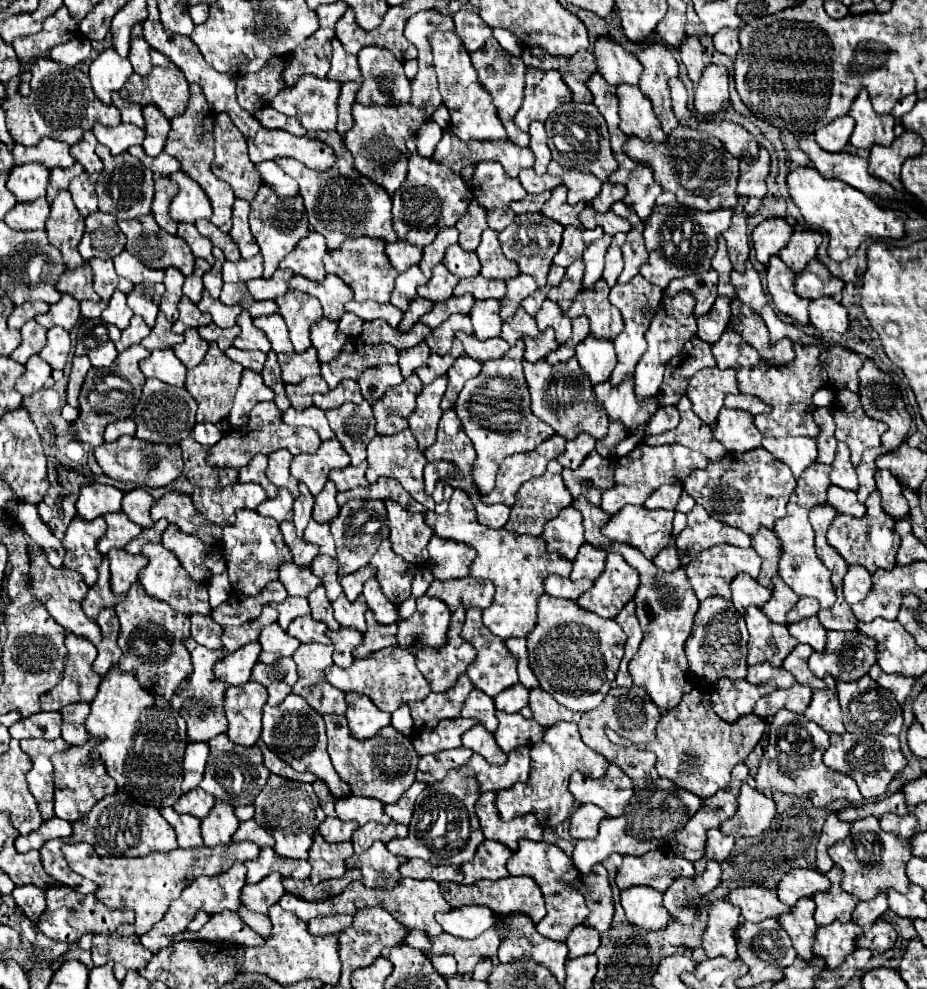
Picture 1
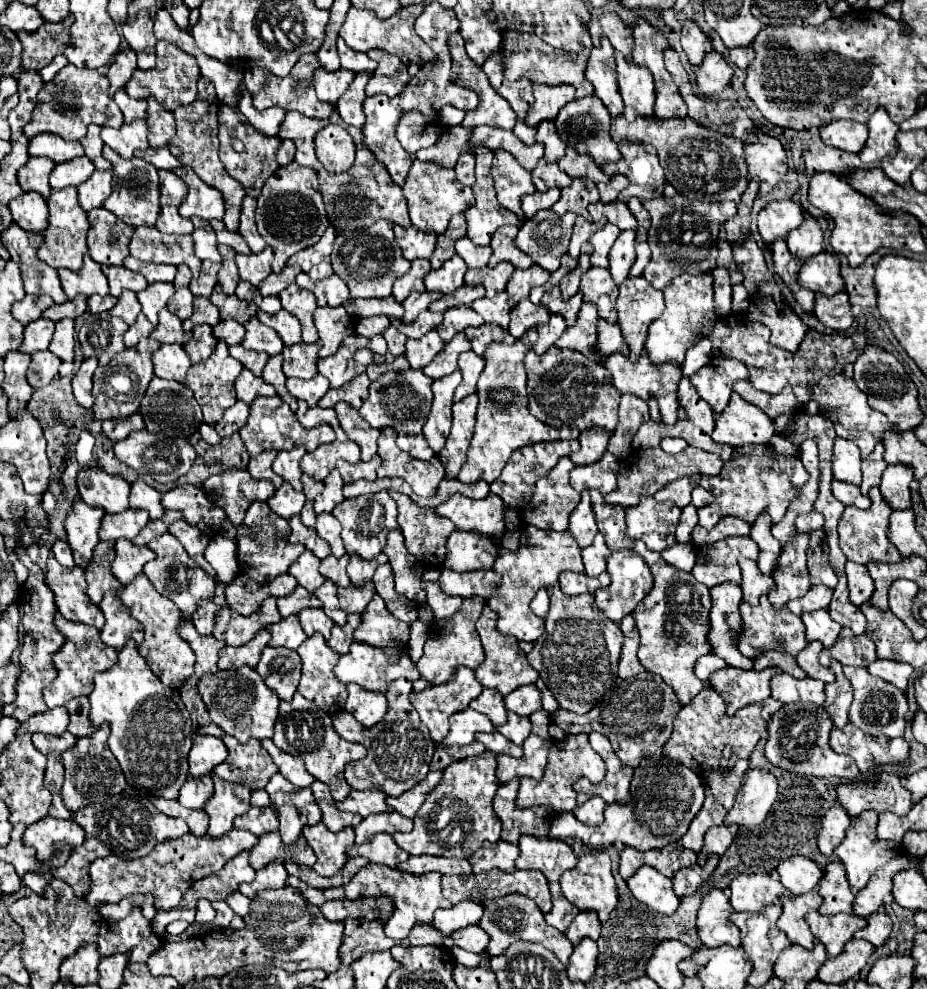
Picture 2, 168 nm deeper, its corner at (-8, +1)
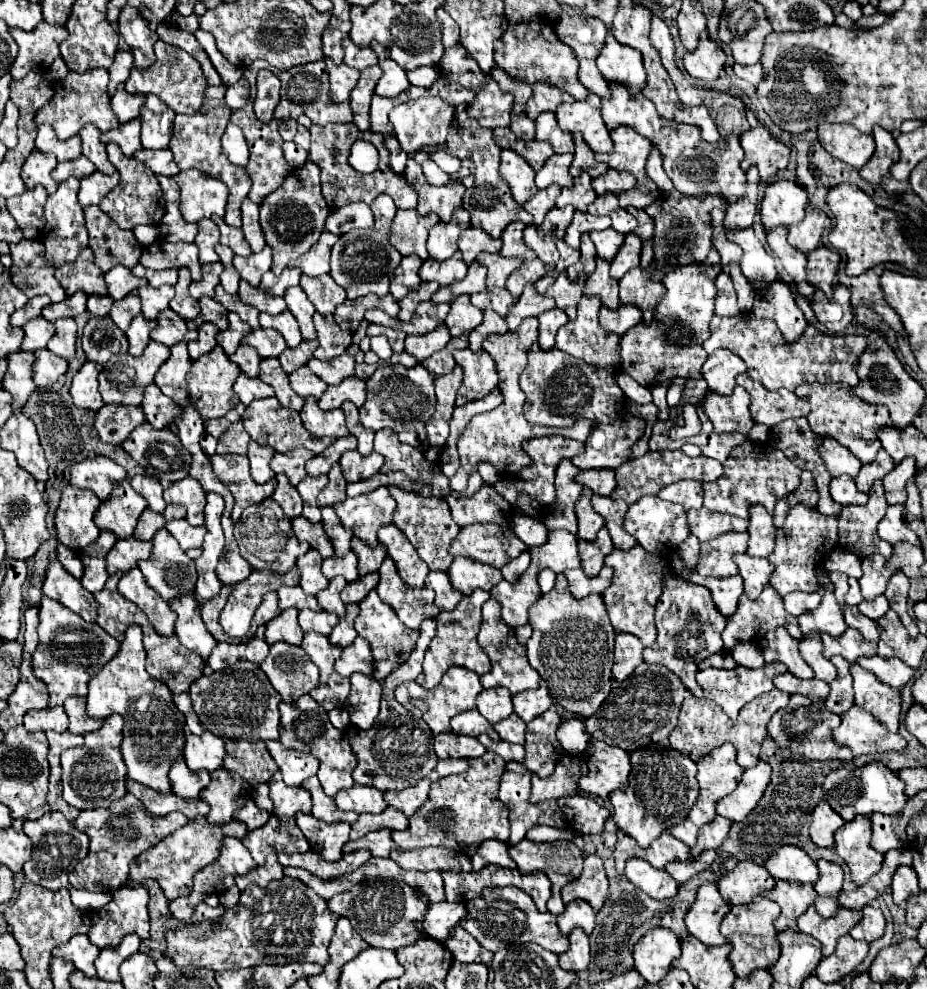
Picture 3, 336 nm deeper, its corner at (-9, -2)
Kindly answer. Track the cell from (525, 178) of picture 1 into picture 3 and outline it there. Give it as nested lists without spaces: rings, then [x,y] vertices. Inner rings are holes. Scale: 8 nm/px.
[[[553,154],[543,168],[537,172],[535,184],[537,188],[547,188],[551,184],[557,184],[561,188],[573,184],[573,176],[569,174],[569,164],[573,162],[573,154]]]

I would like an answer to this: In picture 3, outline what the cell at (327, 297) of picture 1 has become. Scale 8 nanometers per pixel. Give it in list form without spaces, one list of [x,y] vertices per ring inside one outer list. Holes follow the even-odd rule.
[[[329,274],[319,278],[301,276],[301,288],[321,314],[333,314],[335,308],[347,300],[347,292],[337,286]]]

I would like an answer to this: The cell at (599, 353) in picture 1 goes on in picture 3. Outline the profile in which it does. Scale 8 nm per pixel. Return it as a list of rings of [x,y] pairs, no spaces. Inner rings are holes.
[[[631,304],[621,306],[617,312],[609,312],[605,306],[599,310],[599,324],[607,334],[623,336],[629,328],[637,326],[641,322],[641,312],[633,308]]]

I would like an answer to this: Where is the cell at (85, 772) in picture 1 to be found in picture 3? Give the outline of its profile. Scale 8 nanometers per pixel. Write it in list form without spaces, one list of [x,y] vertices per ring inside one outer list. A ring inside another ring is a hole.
[[[109,716],[109,720],[105,720],[99,730],[85,734],[83,746],[65,750],[61,754],[63,800],[69,806],[73,806],[77,810],[107,808],[113,800],[119,800],[121,796],[127,794],[127,788],[125,788],[127,768],[121,760],[121,752],[119,752],[121,730],[123,730],[121,716]]]

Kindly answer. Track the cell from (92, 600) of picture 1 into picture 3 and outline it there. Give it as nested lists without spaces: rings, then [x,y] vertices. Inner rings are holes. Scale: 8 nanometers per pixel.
[[[101,532],[97,542],[89,544],[89,548],[85,548],[85,552],[79,552],[79,558],[85,566],[85,574],[81,578],[81,584],[91,594],[105,588],[105,582],[109,578],[109,574],[105,570],[105,556],[113,548],[115,542],[117,542],[117,538],[111,532]]]

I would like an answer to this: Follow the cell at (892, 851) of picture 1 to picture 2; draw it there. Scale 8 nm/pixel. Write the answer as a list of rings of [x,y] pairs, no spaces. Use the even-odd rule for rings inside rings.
[[[864,811],[864,813],[860,813],[860,817],[852,819],[852,825],[850,825],[844,841],[834,849],[834,853],[846,865],[848,883],[850,883],[850,887],[852,887],[854,893],[862,891],[868,885],[870,877],[876,873],[876,869],[880,865],[884,865],[892,857],[898,857],[900,853],[904,853],[902,845],[892,845],[890,841],[880,841],[876,837],[876,821],[878,821],[878,813],[876,811]]]

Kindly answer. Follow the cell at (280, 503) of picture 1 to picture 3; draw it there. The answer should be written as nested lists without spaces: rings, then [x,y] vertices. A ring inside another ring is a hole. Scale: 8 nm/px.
[[[277,474],[277,488],[271,496],[285,512],[287,518],[295,518],[295,516],[301,516],[301,506],[303,506],[303,500],[297,492],[297,488],[293,488],[287,480],[287,476],[281,476]]]

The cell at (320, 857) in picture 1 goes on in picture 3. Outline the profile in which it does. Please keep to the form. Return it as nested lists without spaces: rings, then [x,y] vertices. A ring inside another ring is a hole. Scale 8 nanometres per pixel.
[[[295,816],[297,826],[305,834],[305,838],[311,844],[311,850],[317,852],[323,860],[335,862],[343,856],[343,846],[349,842],[349,830],[351,826],[345,822],[337,824],[321,824],[315,816]]]

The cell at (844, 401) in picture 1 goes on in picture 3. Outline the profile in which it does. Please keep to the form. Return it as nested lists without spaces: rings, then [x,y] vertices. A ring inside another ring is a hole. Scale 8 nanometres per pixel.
[[[819,382],[803,384],[803,386],[795,388],[795,394],[811,404],[811,412],[809,412],[807,420],[809,420],[813,432],[839,440],[863,464],[869,464],[877,456],[877,452],[881,448],[881,442],[877,438],[877,430],[891,422],[887,408],[865,404],[859,396],[855,396],[851,392],[851,386],[843,384],[843,382],[833,382],[833,384],[819,384]]]

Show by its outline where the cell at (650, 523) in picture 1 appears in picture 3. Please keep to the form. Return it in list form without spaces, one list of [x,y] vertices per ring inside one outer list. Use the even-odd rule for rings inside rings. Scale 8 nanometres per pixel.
[[[641,496],[625,514],[625,530],[651,554],[671,554],[687,538],[689,526],[685,520],[685,510],[679,504],[665,502],[657,496]]]

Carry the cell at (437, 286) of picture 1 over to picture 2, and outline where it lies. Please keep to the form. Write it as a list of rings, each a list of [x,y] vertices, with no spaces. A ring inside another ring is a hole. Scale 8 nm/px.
[[[454,255],[452,259],[448,259],[440,269],[432,269],[426,277],[424,277],[424,285],[428,291],[440,291],[440,293],[452,293],[456,291],[460,285],[464,285],[464,273],[466,273],[466,263]]]

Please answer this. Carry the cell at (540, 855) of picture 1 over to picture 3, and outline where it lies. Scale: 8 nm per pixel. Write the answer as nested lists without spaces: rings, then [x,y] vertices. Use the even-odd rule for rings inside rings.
[[[521,840],[519,844],[515,844],[515,846],[509,848],[509,854],[517,862],[517,868],[519,868],[521,874],[541,870],[541,872],[545,872],[549,876],[549,880],[553,884],[553,896],[549,898],[547,908],[549,908],[549,912],[553,916],[561,916],[565,912],[565,904],[561,902],[559,894],[561,894],[561,888],[565,884],[569,884],[571,880],[575,880],[577,872],[581,872],[581,868],[583,868],[583,854],[581,854],[581,850],[573,842],[569,842],[569,840],[557,840],[557,842],[551,842],[551,844]]]

